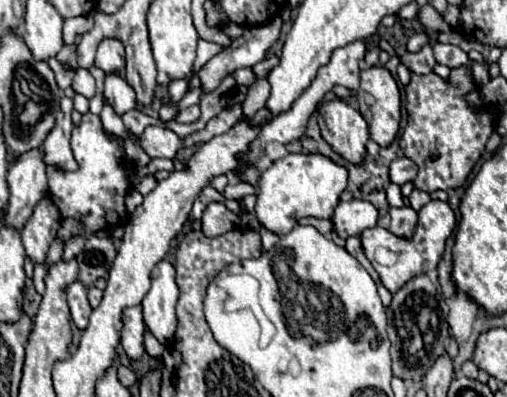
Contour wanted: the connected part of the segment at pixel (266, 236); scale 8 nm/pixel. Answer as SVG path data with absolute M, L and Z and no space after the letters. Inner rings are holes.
M264 227L260 229L260 236L262 241L262 248L264 251L271 250L279 242L280 239L279 235L269 231Z

